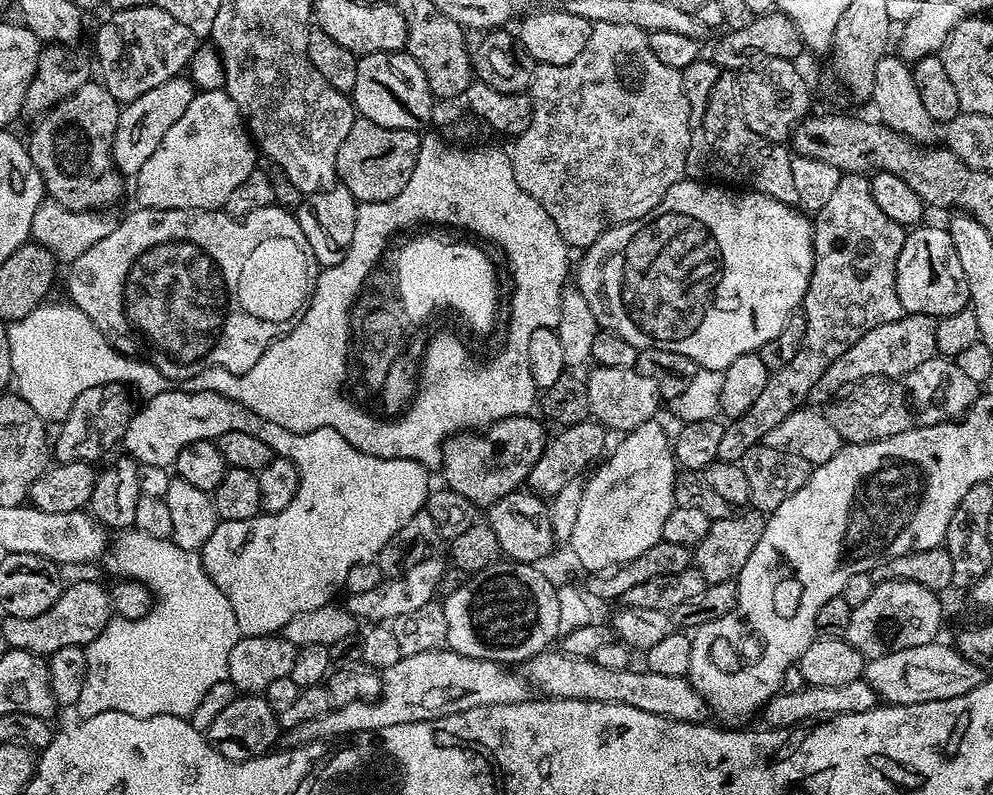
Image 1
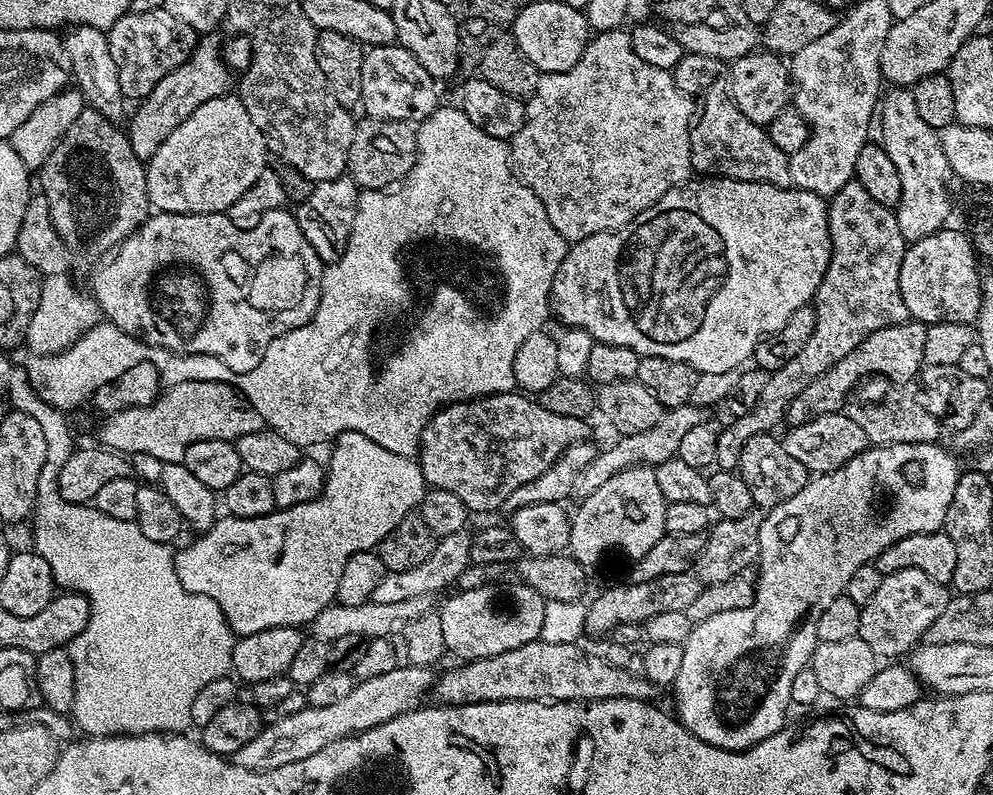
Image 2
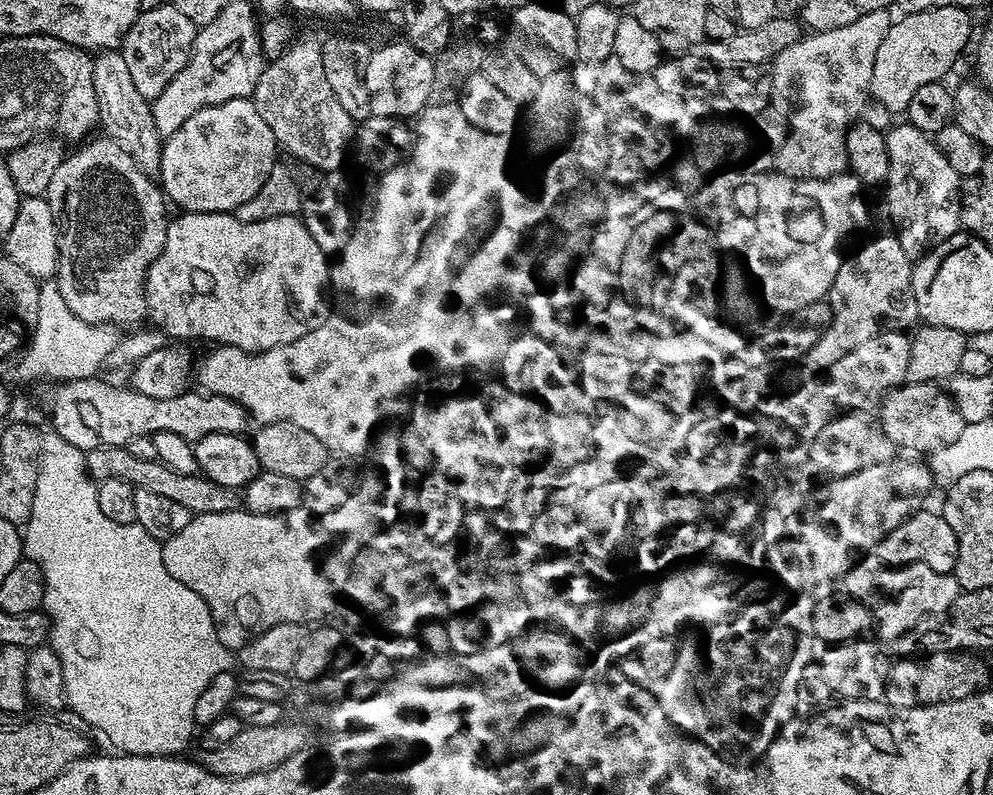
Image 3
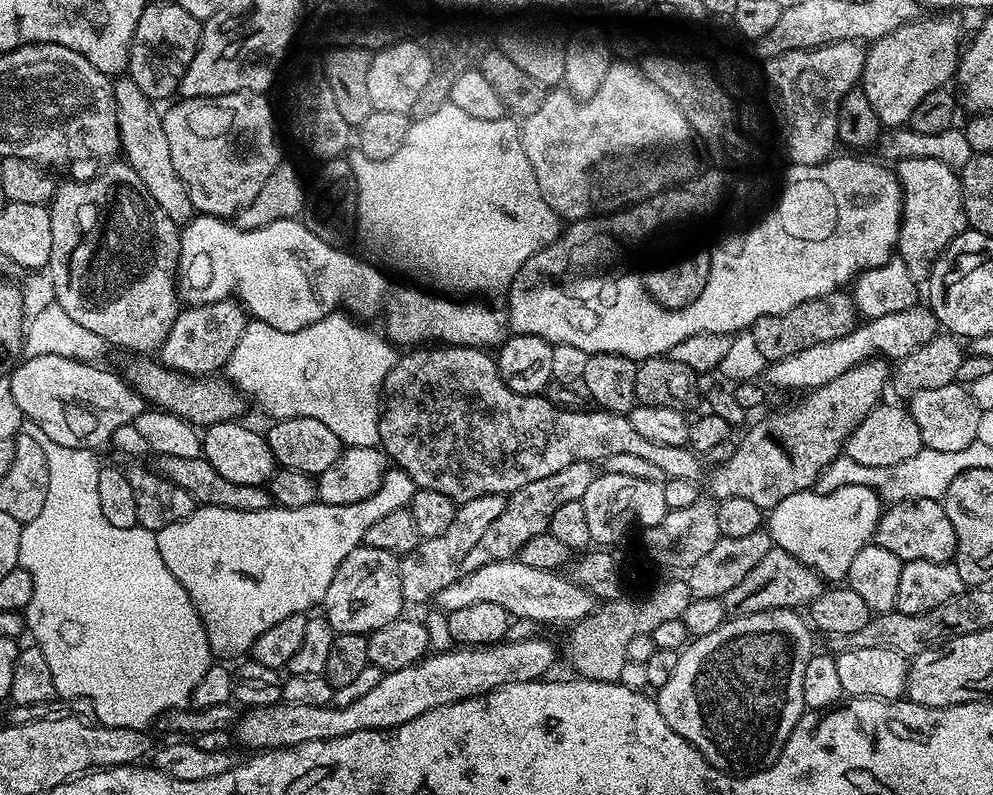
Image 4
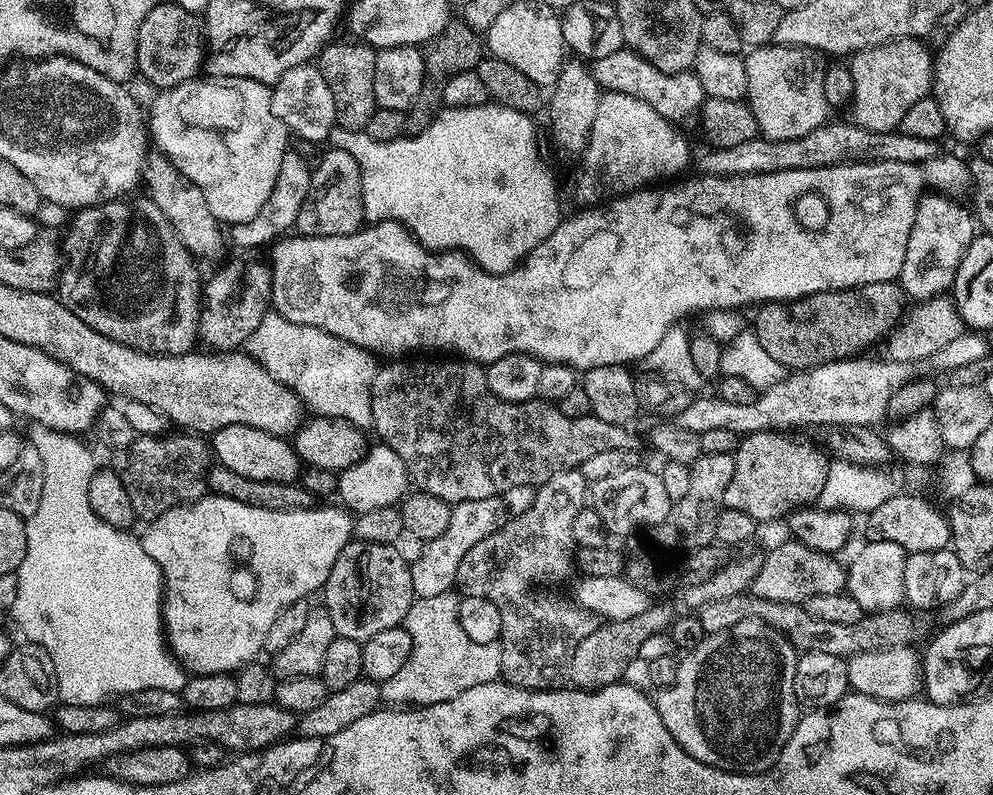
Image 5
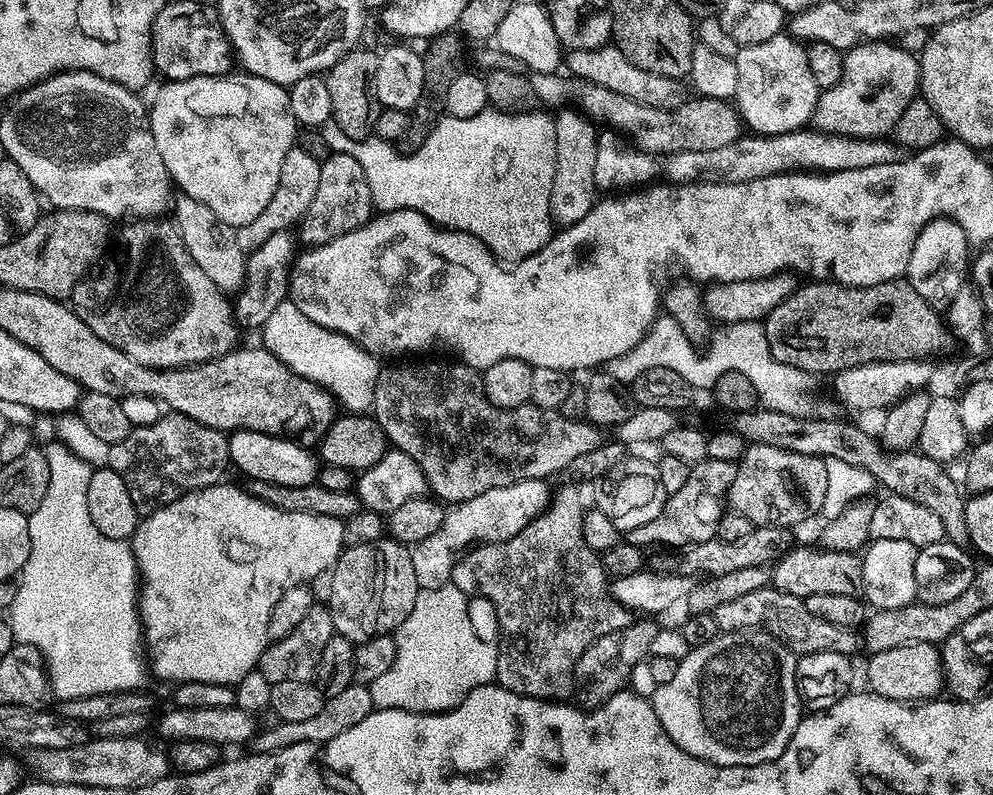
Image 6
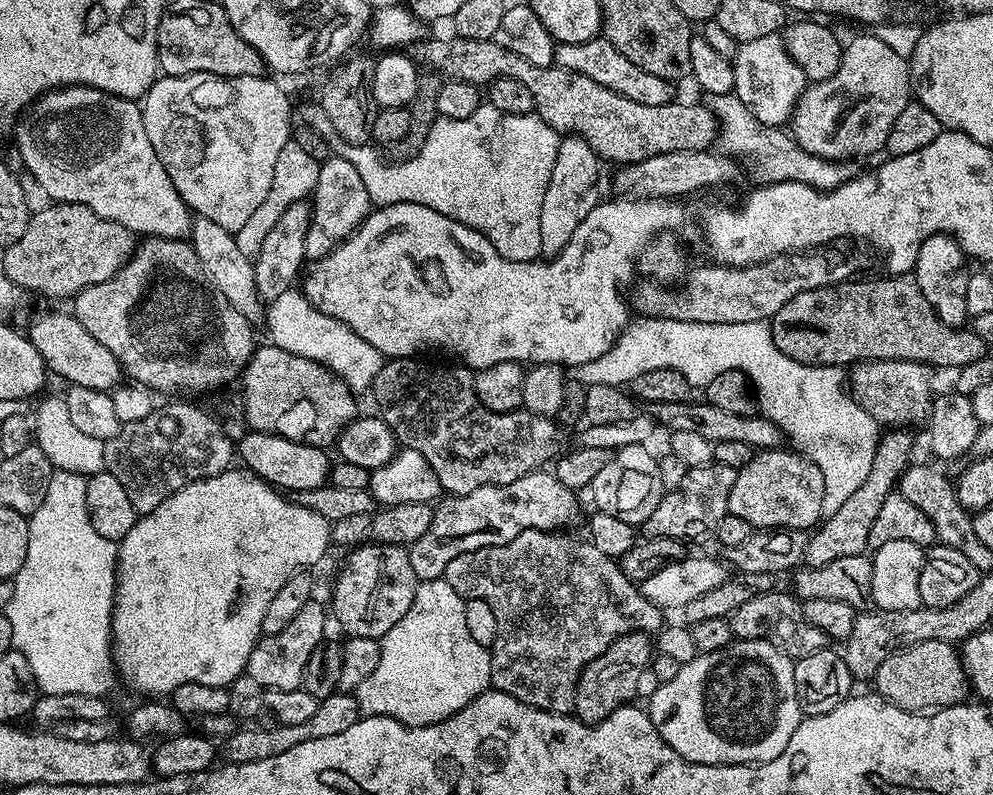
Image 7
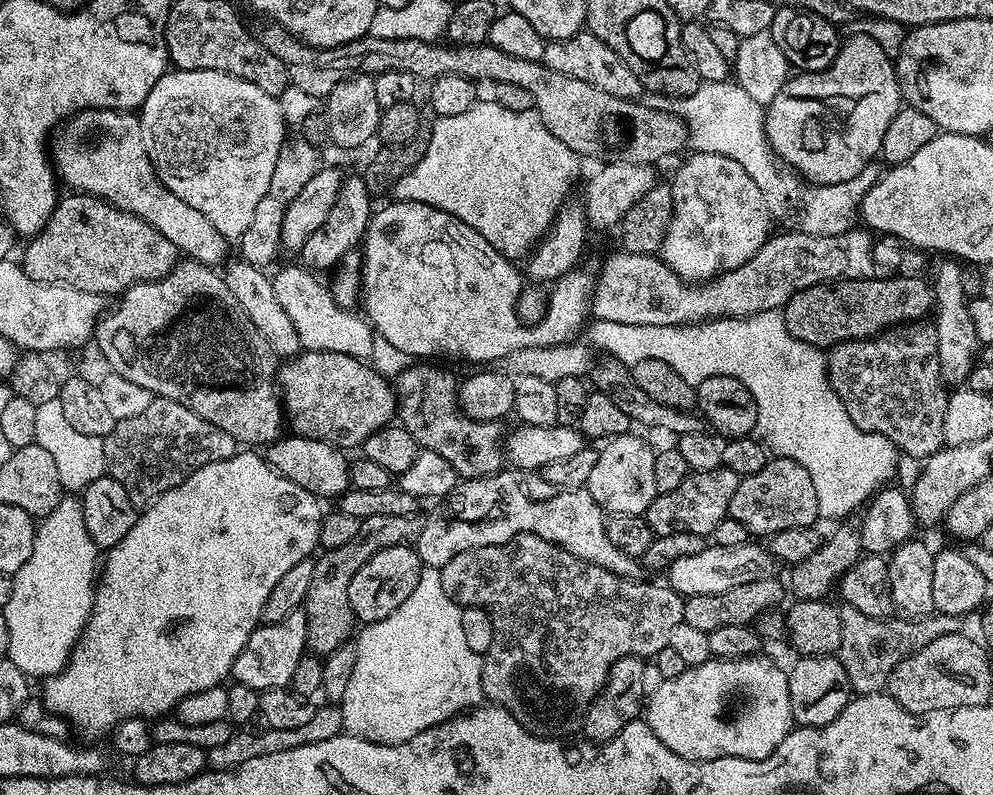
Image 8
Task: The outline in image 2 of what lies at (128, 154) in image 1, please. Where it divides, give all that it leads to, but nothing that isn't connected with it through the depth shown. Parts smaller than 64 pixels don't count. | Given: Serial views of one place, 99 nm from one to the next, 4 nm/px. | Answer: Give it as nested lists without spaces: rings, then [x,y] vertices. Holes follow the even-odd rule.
[[[216,34],[201,35],[190,58],[186,58],[182,66],[170,70],[170,74],[166,74],[166,78],[162,78],[162,82],[158,82],[158,86],[150,90],[145,100],[135,105],[136,113],[132,116],[132,125],[127,125],[126,131],[139,160],[151,160],[158,146],[162,146],[162,142],[166,142],[166,138],[170,138],[170,134],[174,134],[174,130],[178,130],[178,126],[182,126],[182,122],[186,122],[186,118],[190,118],[190,114],[194,114],[194,110],[202,106],[202,102],[229,95],[231,88],[228,87],[231,84],[233,87],[234,76],[225,63],[222,40],[218,37]]]

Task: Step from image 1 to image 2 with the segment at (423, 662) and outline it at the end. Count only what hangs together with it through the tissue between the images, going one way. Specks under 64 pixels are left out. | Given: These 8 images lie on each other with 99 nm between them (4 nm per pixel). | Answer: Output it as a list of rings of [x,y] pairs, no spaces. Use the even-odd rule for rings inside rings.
[[[398,666],[387,674],[378,674],[378,678],[366,678],[353,683],[350,694],[330,706],[307,706],[288,718],[279,718],[278,722],[265,724],[257,737],[246,742],[246,746],[242,746],[242,750],[235,752],[230,759],[234,766],[251,772],[278,770],[278,766],[302,762],[302,758],[318,754],[318,750],[330,746],[330,742],[338,742],[347,736],[365,732],[421,707],[425,703],[424,695],[427,692],[429,695],[433,688],[432,668]]]

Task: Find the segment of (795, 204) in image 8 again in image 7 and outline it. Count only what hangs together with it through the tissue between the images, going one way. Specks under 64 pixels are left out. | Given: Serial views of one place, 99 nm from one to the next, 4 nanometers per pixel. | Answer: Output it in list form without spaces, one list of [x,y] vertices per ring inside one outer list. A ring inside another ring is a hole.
[[[732,92],[711,97],[710,107],[712,113],[716,116],[718,125],[719,151],[723,152],[725,156],[735,158],[737,161],[743,162],[745,160],[748,163],[749,170],[752,171],[753,178],[761,185],[777,184],[778,182],[802,182],[806,186],[827,190],[837,188],[839,184],[844,184],[848,180],[856,179],[862,171],[859,159],[852,158],[847,162],[835,162],[823,160],[820,156],[814,156],[806,150],[802,150],[783,127],[771,128],[762,122],[758,122],[758,118],[754,118],[754,114],[750,114],[748,107]]]

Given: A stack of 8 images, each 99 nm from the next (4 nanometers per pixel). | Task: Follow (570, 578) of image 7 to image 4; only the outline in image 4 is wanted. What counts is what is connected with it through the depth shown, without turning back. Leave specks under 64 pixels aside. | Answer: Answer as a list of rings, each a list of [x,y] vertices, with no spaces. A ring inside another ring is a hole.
[[[574,462],[566,466],[566,470],[558,470],[558,474],[550,474],[550,478],[538,478],[538,482],[530,482],[522,486],[522,490],[511,493],[507,497],[502,514],[494,518],[494,523],[482,534],[481,540],[470,549],[470,554],[460,563],[461,573],[473,572],[490,562],[511,560],[519,553],[520,547],[538,534],[548,531],[548,520],[554,518],[554,510],[558,506],[566,506],[566,502],[583,500],[586,486],[590,486],[594,468],[586,462]]]

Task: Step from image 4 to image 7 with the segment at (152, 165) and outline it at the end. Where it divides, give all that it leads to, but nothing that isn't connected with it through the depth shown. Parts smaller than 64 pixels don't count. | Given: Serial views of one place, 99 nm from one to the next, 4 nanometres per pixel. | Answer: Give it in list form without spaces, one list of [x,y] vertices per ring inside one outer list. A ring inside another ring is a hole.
[[[196,216],[192,222],[190,243],[198,254],[198,262],[202,262],[202,270],[206,270],[210,282],[214,282],[222,298],[226,298],[226,302],[230,302],[230,306],[234,306],[234,310],[238,310],[238,314],[242,314],[250,322],[263,321],[266,308],[254,282],[254,260],[238,250],[235,235],[218,226],[218,222],[210,222],[210,218]]]

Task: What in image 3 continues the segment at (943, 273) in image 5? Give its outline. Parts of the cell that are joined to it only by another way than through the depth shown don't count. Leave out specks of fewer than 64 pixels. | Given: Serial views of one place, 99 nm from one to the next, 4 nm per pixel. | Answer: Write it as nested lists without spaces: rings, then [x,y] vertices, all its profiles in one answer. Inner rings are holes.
[[[901,122],[897,128],[887,129],[886,150],[890,154],[890,174],[886,189],[888,216],[893,224],[891,227],[898,242],[902,242],[902,250],[906,250],[908,256],[919,258],[961,231],[962,178],[938,151],[935,139],[913,124]]]

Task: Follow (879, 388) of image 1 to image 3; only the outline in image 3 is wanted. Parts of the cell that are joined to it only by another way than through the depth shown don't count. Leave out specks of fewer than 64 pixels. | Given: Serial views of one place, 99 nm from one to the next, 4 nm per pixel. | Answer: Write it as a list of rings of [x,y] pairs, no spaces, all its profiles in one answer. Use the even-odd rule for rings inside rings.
[[[939,383],[901,384],[880,401],[878,419],[882,430],[895,442],[897,449],[909,448],[912,454],[931,454],[942,446],[950,446],[950,442],[962,434],[965,426],[962,414],[958,414],[951,396]]]

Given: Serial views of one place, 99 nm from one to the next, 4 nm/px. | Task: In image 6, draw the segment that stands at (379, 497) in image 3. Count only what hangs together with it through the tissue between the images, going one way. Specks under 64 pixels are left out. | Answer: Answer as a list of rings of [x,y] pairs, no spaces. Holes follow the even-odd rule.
[[[229,482],[212,484],[209,488],[199,488],[196,492],[188,492],[182,498],[162,506],[157,512],[151,512],[136,525],[130,545],[136,558],[136,567],[142,577],[142,593],[138,598],[138,607],[142,619],[142,640],[146,645],[146,656],[150,668],[164,680],[171,682],[218,682],[219,684],[237,684],[246,674],[257,671],[260,655],[264,653],[270,641],[268,627],[270,614],[274,606],[278,606],[278,598],[282,598],[284,589],[299,584],[307,585],[315,576],[323,577],[339,558],[344,543],[344,521],[338,518],[326,518],[318,514],[294,514],[283,512],[266,502],[251,496],[246,490],[234,488]]]

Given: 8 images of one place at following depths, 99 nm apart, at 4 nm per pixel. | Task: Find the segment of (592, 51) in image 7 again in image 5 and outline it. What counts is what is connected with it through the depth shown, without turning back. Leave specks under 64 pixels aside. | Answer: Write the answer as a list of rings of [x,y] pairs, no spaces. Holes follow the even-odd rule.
[[[627,46],[618,49],[614,54],[606,54],[606,58],[598,58],[591,61],[590,67],[597,84],[600,85],[604,92],[630,94],[634,98],[638,98],[642,102],[654,106],[654,110],[658,110],[658,114],[662,114],[662,118],[671,120],[677,126],[683,125],[683,120],[690,119],[696,111],[696,114],[699,113],[706,101],[704,91],[702,90],[702,82],[698,82],[695,71],[663,72],[662,70],[658,70],[658,66],[651,64],[645,56],[639,56],[637,52],[633,52]]]

